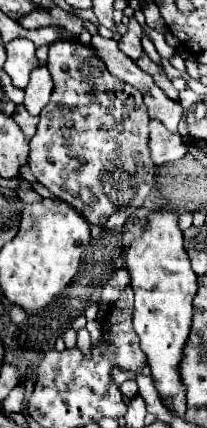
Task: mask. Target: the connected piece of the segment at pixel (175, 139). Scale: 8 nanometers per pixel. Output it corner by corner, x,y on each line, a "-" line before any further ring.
152,120
150,122
150,152
152,160
156,166
162,166
166,162
176,162
180,160
188,150
186,144
182,142
180,134
172,134
162,126
162,122

